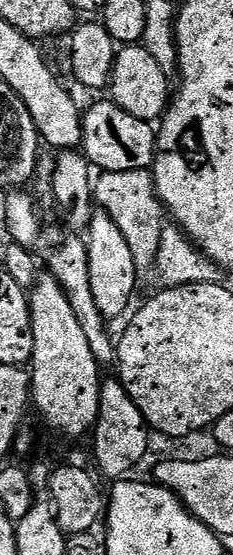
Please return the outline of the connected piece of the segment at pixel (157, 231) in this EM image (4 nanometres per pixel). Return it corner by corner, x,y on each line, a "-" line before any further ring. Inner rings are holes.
129,169
127,172
113,173
104,171
98,175
94,183
94,197
102,211
115,220
116,226
126,237
138,269
143,272
147,269
150,271
156,265
165,227
163,220
165,210
157,197
157,185
154,184
152,171
150,169

